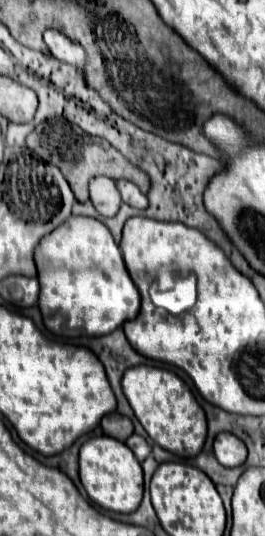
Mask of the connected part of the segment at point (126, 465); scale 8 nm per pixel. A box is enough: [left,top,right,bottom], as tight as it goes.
[79,436,143,514]

